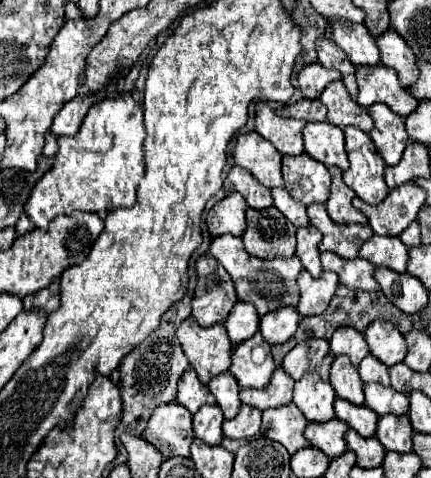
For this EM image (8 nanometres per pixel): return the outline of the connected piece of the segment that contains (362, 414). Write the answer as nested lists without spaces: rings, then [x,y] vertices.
[[[337,398],[335,400],[335,416],[339,420],[347,422],[361,436],[373,436],[375,434],[377,414],[373,410],[369,410],[367,406],[353,406],[351,402]]]

